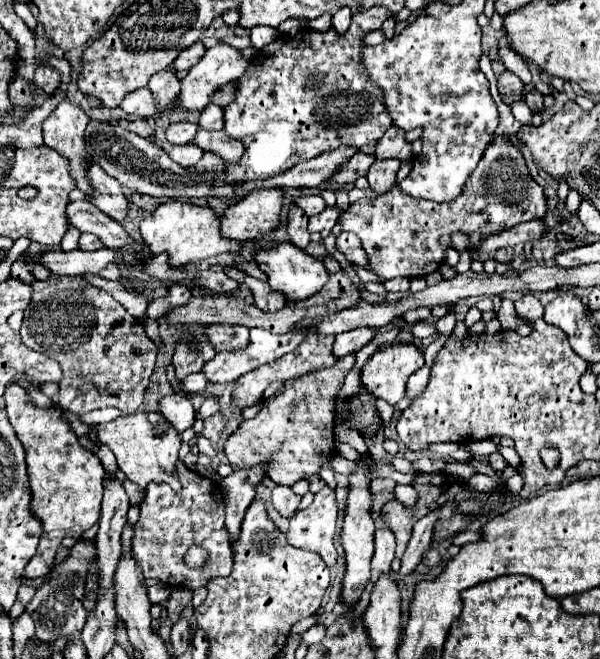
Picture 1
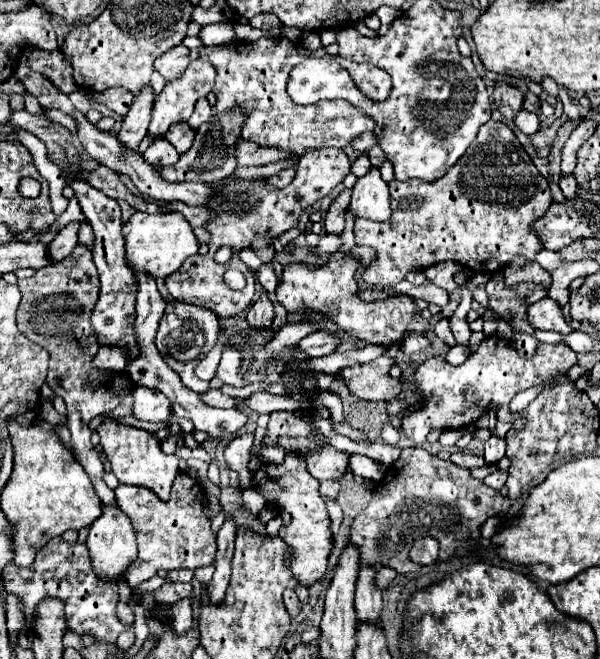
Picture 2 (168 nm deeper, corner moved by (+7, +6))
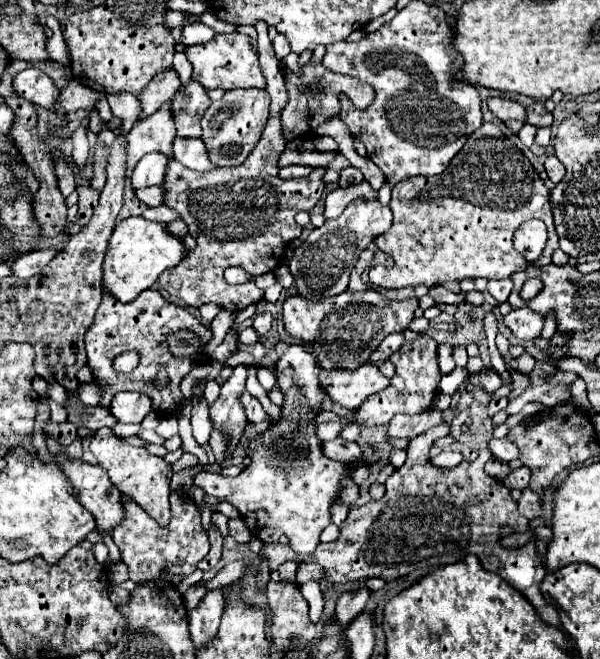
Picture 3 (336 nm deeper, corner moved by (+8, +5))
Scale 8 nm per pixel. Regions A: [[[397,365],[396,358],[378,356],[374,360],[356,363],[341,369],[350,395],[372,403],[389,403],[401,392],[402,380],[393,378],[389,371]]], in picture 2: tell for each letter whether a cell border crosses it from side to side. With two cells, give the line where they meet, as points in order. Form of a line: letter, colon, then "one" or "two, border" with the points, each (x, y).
A: one

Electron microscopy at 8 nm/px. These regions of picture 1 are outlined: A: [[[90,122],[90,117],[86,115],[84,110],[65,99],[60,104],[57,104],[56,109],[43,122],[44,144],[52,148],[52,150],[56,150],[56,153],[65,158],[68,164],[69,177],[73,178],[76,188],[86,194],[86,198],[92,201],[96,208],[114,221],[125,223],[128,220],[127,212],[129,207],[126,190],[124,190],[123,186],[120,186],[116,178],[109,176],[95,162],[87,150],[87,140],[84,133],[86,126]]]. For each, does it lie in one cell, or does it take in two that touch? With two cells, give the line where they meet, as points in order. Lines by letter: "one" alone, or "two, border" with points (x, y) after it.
A: two, border (94, 162), (90, 165), (89, 169), (89, 178), (93, 191), (90, 199)

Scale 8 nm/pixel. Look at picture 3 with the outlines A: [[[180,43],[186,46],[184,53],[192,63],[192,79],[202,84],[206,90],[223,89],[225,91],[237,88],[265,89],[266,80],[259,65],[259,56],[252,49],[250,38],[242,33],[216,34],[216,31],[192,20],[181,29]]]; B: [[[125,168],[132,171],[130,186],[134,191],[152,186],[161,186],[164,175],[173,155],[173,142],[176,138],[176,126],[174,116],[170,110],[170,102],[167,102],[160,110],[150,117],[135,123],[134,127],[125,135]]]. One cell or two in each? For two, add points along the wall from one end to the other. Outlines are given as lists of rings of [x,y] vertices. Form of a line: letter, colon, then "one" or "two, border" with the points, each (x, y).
A: two, border (215, 34), (208, 40), (186, 47)
B: two, border (170, 156), (155, 151), (146, 154), (133, 167), (133, 170)

